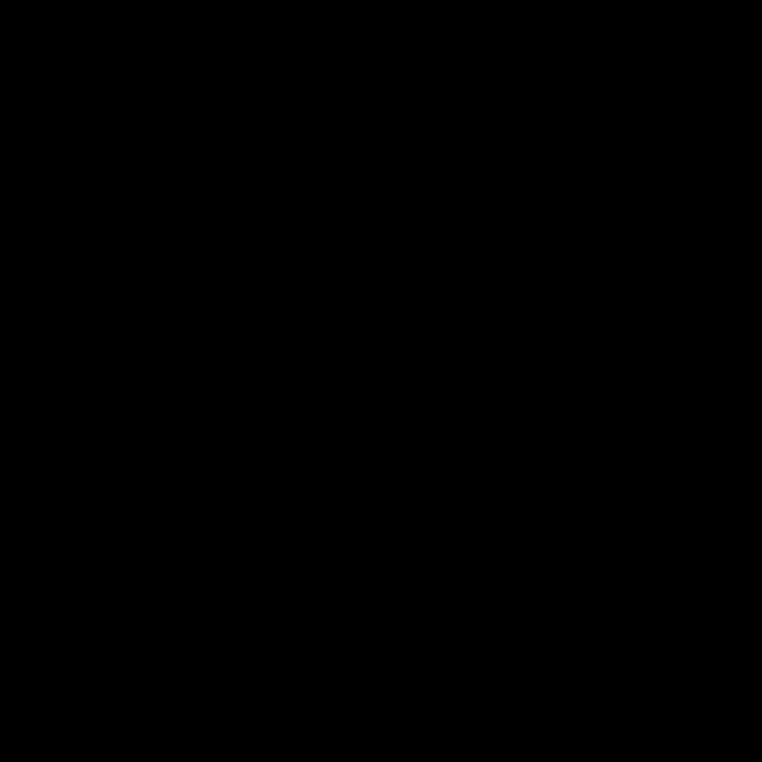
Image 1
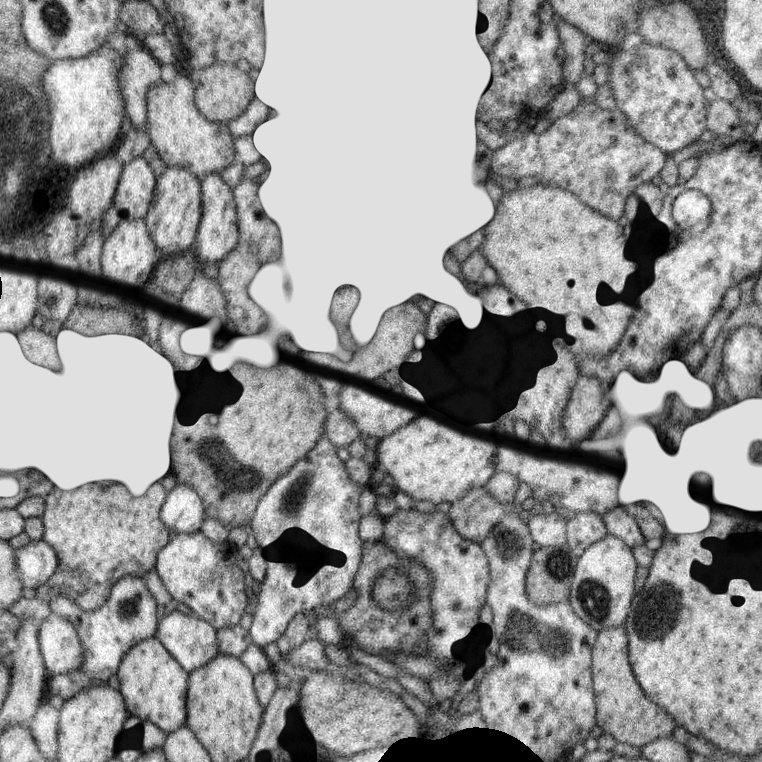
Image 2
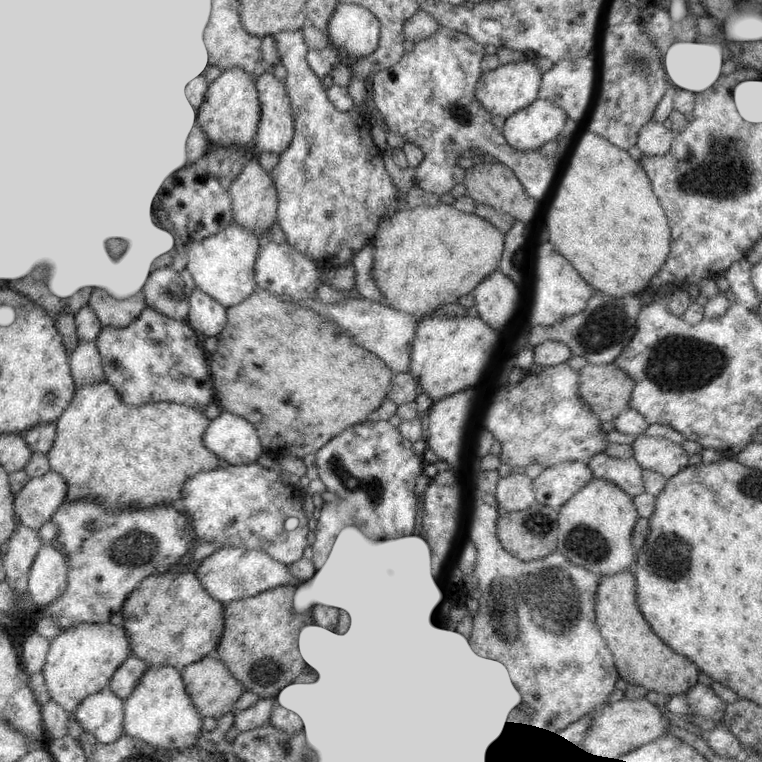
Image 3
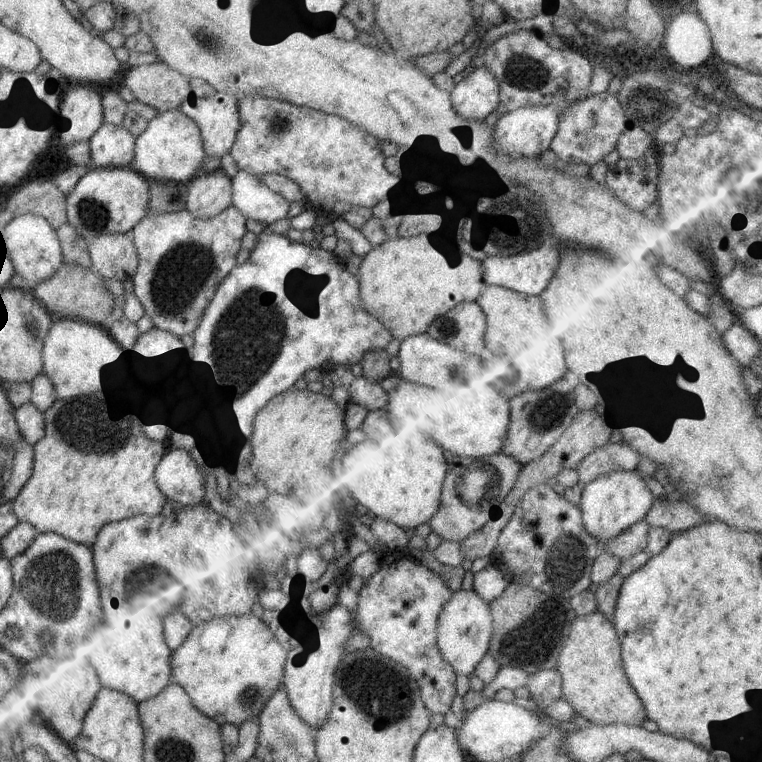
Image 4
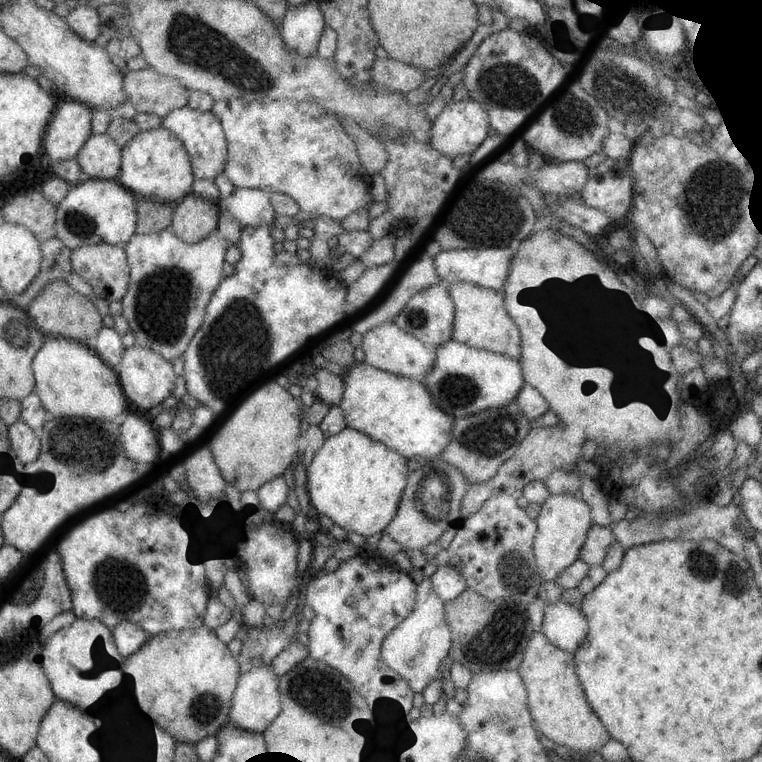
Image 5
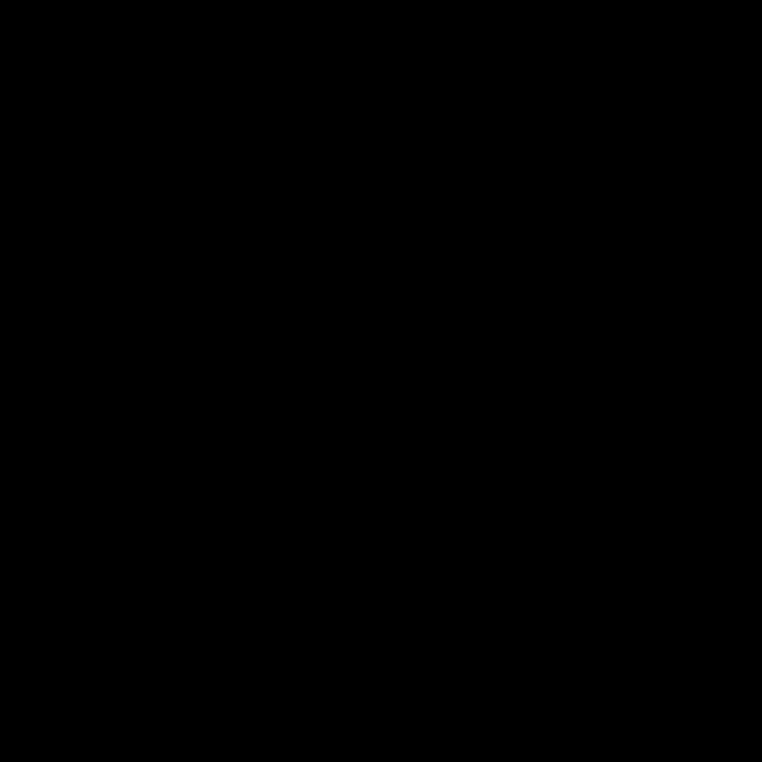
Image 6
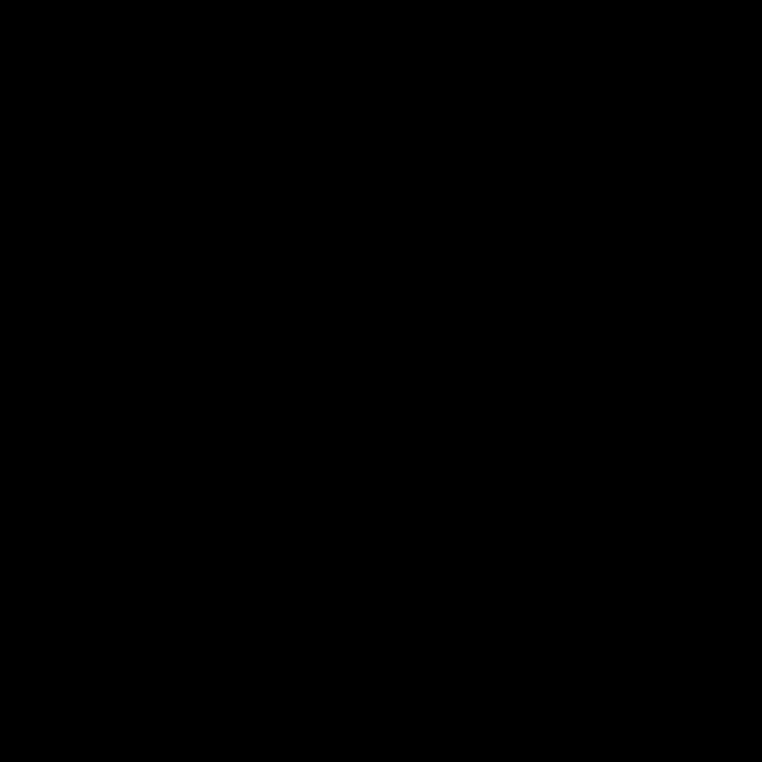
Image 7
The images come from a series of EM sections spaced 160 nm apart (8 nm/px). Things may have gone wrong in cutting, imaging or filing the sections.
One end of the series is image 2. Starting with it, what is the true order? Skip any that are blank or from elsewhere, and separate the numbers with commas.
2, 3, 5, 4

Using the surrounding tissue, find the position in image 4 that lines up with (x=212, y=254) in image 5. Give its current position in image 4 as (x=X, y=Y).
(x=221, y=243)

